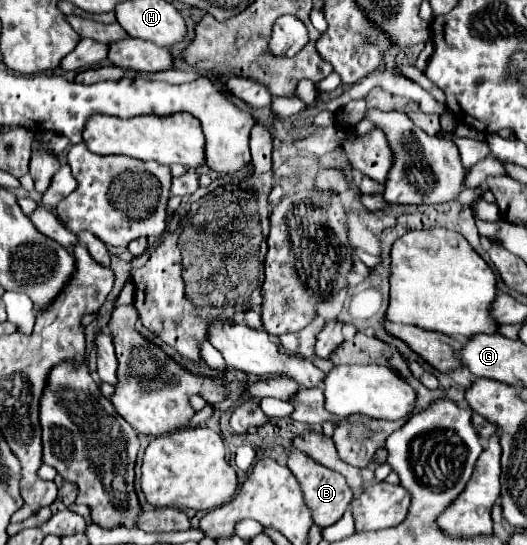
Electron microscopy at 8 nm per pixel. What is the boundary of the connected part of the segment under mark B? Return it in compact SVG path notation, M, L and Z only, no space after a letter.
M292 449L290 451L290 457L288 457L288 465L286 465L294 477L298 477L298 483L304 491L304 499L306 499L306 505L312 509L314 513L314 523L320 525L320 527L328 527L328 525L334 525L346 511L346 507L350 505L350 501L354 499L352 495L352 489L348 487L346 479L332 471L332 469L326 469L322 465L318 465L314 459L310 459L306 453L298 451L298 449Z

